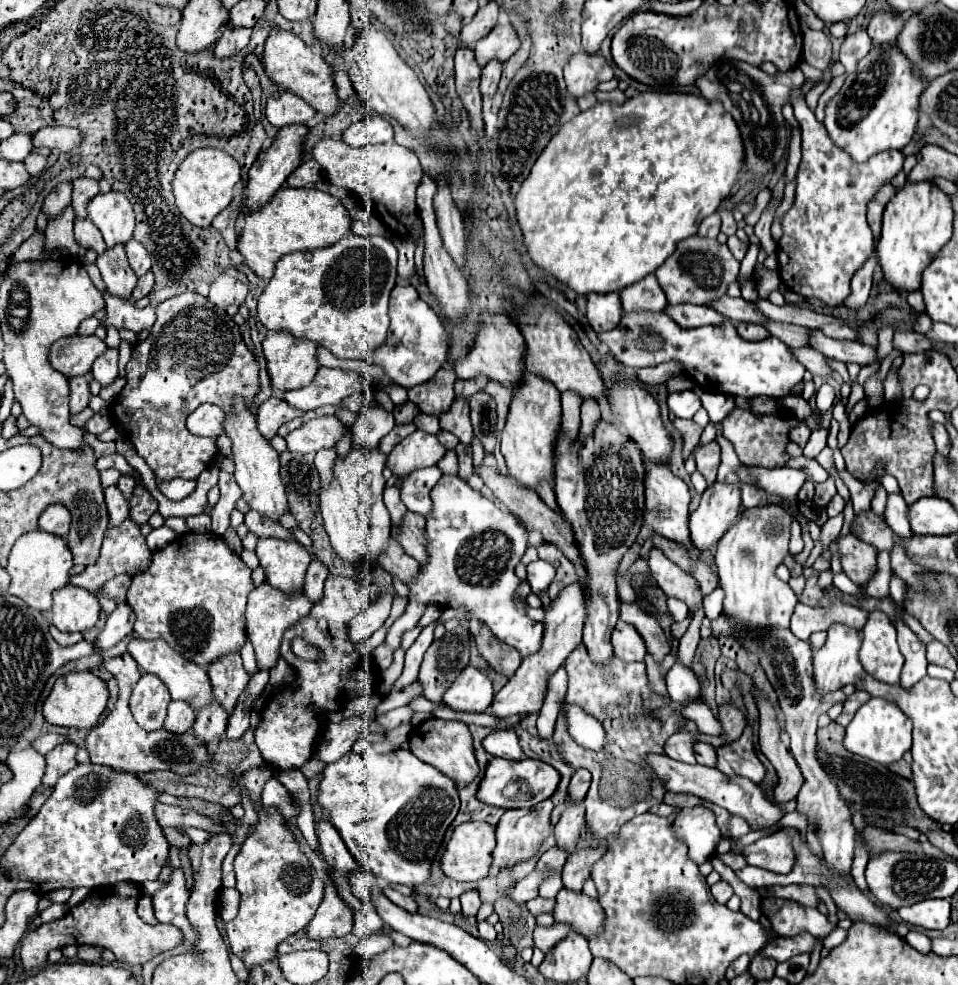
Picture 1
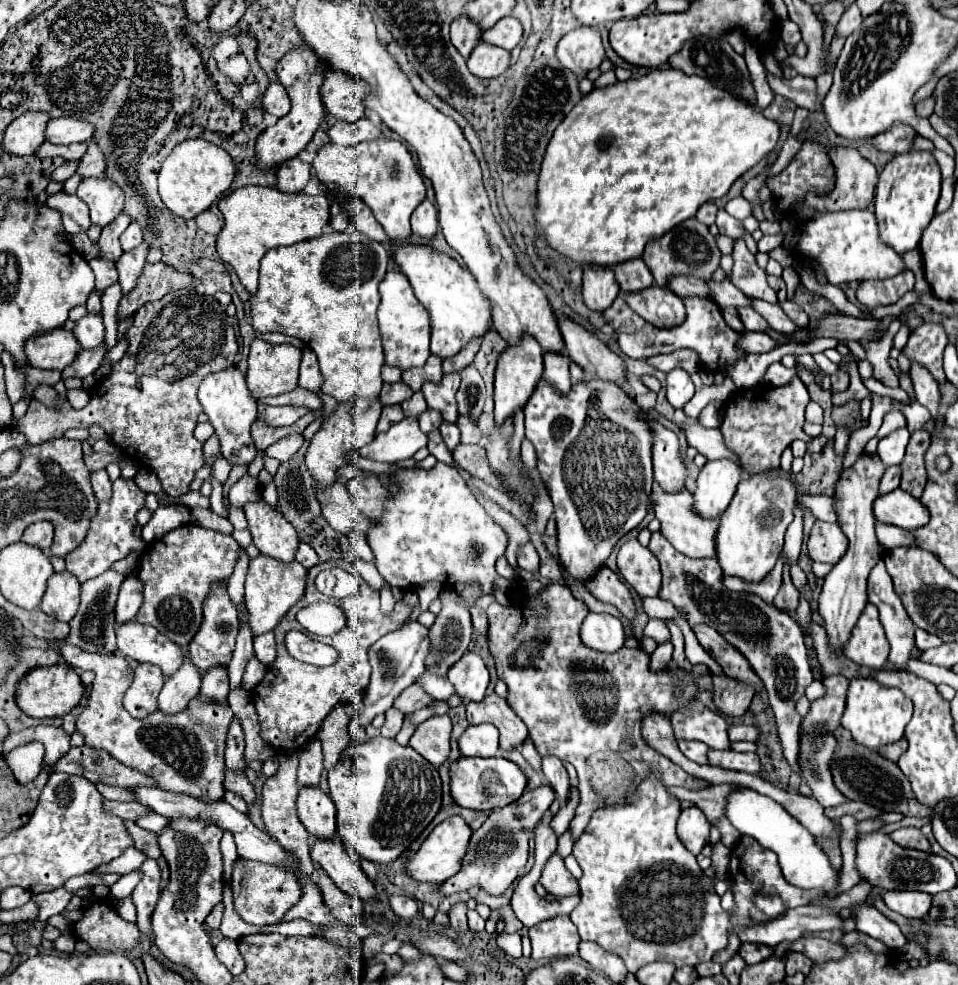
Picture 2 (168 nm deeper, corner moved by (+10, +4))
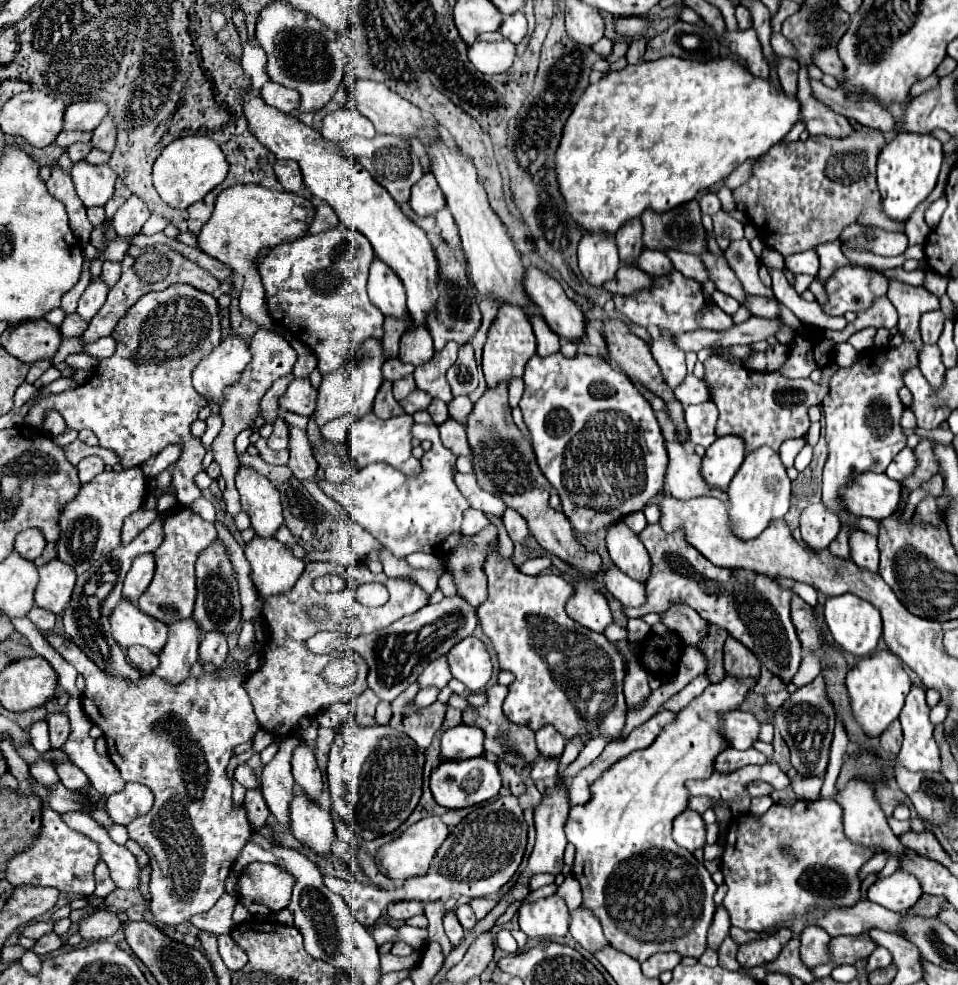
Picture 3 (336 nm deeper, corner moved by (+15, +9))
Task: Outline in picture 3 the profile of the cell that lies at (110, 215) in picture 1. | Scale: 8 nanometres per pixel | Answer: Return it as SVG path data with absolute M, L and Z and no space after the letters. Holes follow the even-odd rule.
M78 161L72 165L72 181L80 201L86 207L104 207L114 193L116 173L106 165L88 165Z

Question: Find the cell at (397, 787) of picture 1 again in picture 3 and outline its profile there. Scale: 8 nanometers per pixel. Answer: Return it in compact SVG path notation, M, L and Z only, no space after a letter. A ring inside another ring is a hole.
M354 719L344 723L330 749L328 757L328 789L332 799L332 815L342 819L350 831L360 835L364 841L374 841L382 835L394 833L416 809L422 797L422 769L424 769L424 751L402 731L388 725L360 727Z

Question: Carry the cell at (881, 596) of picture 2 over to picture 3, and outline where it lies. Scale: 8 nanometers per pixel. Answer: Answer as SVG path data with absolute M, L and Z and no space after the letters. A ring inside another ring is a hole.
M864 531L856 533L852 537L852 549L850 549L852 561L870 573L878 573L878 563L880 563L880 551L876 545L876 539Z

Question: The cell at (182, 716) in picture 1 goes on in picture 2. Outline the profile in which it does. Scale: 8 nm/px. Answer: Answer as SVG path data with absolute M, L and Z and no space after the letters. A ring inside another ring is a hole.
M185 650L183 664L177 670L177 674L165 678L163 690L159 694L159 710L165 714L175 714L185 710L189 700L199 694L199 686L201 686L201 674L193 666L189 658L189 650Z

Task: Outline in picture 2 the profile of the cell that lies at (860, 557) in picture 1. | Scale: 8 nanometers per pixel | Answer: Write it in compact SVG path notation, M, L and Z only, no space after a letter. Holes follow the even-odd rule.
M815 520L807 542L809 556L815 562L837 564L841 560L841 554L845 554L845 550L847 550L847 538L839 528L839 524Z

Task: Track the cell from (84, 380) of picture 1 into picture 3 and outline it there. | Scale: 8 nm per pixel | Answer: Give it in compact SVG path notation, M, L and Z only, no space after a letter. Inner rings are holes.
M156 245L156 247L148 247L148 249L140 249L140 247L130 247L124 261L122 261L122 277L120 281L110 289L108 299L104 303L104 307L100 309L100 313L90 321L88 329L80 335L82 345L90 345L94 341L98 341L100 337L106 337L114 331L116 323L120 317L124 317L124 313L146 293L150 291L162 291L174 283L188 283L204 293L216 293L220 287L220 281L214 279L208 271L200 269L196 263L184 259L180 253L172 251L166 245Z

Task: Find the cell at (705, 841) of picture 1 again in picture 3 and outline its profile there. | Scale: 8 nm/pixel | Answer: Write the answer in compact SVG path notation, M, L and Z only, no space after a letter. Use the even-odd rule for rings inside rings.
M684 809L674 819L672 837L680 847L684 847L688 851L696 851L696 849L704 847L706 845L706 829L704 829L702 815L692 809Z

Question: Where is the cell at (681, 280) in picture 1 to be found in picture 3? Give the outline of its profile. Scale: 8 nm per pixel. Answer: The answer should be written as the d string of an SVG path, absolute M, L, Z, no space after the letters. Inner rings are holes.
M688 201L688 205L680 205L672 209L672 213L664 213L664 217L656 217L656 213L644 213L642 225L642 241L646 249L676 249L692 255L702 255L708 251L706 229L702 227L698 201Z

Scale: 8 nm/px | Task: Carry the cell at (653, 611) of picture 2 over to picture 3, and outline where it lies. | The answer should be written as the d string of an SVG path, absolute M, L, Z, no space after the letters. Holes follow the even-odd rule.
M618 567L604 571L604 587L624 605L624 607L642 607L646 603L646 587L634 579L628 579Z

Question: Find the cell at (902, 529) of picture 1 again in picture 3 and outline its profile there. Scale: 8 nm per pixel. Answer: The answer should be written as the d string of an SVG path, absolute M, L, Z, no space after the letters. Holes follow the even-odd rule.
M904 447L896 459L888 465L886 469L886 475L894 481L902 481L904 477L908 477L916 467L916 457L914 457L914 451L910 447Z

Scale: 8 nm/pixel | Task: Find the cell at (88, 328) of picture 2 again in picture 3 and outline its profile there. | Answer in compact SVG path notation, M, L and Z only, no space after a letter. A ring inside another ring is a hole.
M96 279L94 283L88 285L88 289L84 291L84 295L80 297L76 313L78 313L84 321L90 321L90 319L100 311L100 307L104 305L106 295L108 295L108 287L102 283L102 279Z

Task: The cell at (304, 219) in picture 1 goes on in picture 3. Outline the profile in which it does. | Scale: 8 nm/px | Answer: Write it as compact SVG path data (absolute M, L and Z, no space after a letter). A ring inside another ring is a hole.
M256 183L234 185L234 187L224 189L216 197L214 213L210 221L202 227L202 233L198 235L198 245L204 253L222 261L236 275L244 279L242 291L240 291L240 313L252 323L256 323L260 329L278 333L288 341L293 338L291 333L274 325L268 313L264 313L264 287L262 287L262 281L256 269L256 259L262 249L276 247L288 241L296 241L302 235L306 235L314 221L314 215L316 215L316 207L312 205L312 201L296 193L272 191Z

